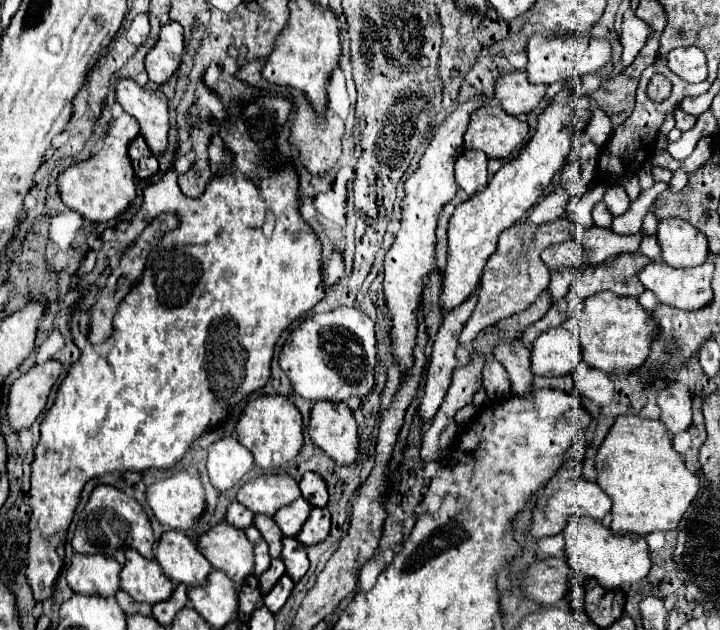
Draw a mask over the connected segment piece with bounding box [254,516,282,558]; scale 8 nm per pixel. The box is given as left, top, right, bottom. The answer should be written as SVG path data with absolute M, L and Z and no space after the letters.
M256 516L254 518L254 526L262 532L264 540L270 546L270 556L272 558L280 558L282 552L282 532L278 528L278 524L274 522L274 518L270 516Z

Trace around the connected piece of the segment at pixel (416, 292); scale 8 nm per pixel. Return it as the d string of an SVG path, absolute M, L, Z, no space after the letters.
M476 94L464 104L458 104L452 114L446 116L442 126L436 130L430 146L420 158L418 170L406 180L406 198L402 202L402 226L396 234L394 244L384 258L384 296L392 316L392 334L398 354L398 368L404 374L412 366L412 348L416 338L416 310L424 290L424 278L434 270L434 246L436 246L436 220L442 206L448 204L458 184L454 180L454 162L464 152L462 138L470 120L470 114L486 104L486 96Z

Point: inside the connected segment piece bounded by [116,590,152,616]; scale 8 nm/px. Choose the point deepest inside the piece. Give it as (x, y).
(130, 606)

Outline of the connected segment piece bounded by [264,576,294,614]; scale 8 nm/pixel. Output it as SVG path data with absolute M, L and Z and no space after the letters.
M282 576L282 578L276 582L276 586L264 596L264 606L266 606L270 612L276 614L276 612L286 604L286 600L288 600L292 588L294 588L294 582L290 580L290 576Z

